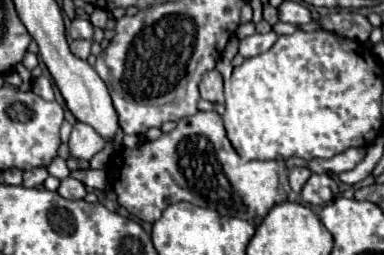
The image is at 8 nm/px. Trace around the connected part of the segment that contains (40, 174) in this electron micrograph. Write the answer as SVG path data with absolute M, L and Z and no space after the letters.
M32 168L32 170L26 170L26 172L24 172L24 186L26 186L26 188L42 186L46 178L48 178L48 170L46 170L46 168Z

